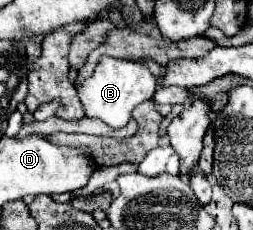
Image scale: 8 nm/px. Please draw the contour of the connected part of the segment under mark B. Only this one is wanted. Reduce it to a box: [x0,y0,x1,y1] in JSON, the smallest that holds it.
[78,56,158,128]

